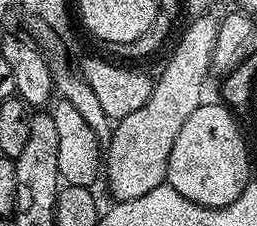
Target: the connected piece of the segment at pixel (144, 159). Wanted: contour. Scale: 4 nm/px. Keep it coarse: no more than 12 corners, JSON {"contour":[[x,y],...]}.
{"contour":[[219,18],[182,33],[154,90],[113,126],[115,202],[166,184],[168,155],[203,104]]}

